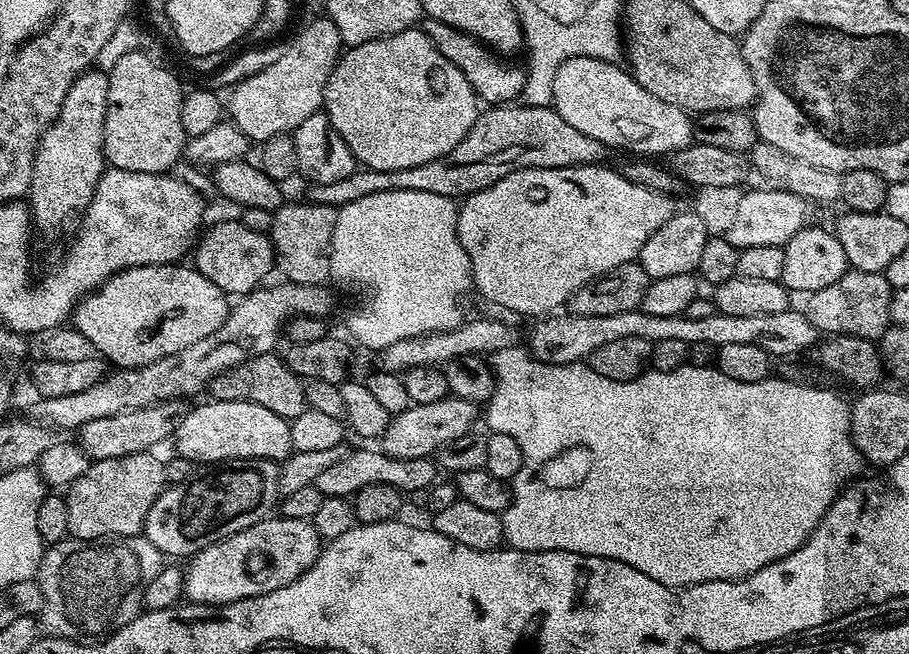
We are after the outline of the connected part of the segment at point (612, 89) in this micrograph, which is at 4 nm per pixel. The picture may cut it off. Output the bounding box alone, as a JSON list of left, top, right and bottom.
[550,58,694,158]

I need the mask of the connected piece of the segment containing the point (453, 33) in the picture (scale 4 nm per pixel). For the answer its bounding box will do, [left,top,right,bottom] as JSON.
[418,16,526,105]

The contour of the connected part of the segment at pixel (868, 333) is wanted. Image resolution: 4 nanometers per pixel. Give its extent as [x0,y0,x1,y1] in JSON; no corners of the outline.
[802,268,892,342]

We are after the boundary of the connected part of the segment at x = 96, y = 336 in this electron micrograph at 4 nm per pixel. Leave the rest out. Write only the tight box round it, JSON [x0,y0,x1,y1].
[71,263,230,368]

